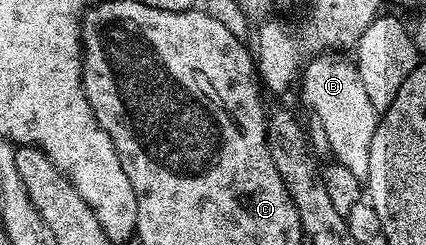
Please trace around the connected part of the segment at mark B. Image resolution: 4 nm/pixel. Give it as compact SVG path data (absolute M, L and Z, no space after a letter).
M318 54L315 60L307 59L300 73L302 100L318 119L318 128L330 147L333 163L344 166L358 180L365 181L368 174L368 150L372 150L372 134L380 119L364 91L358 65L353 59L345 60L342 54Z

